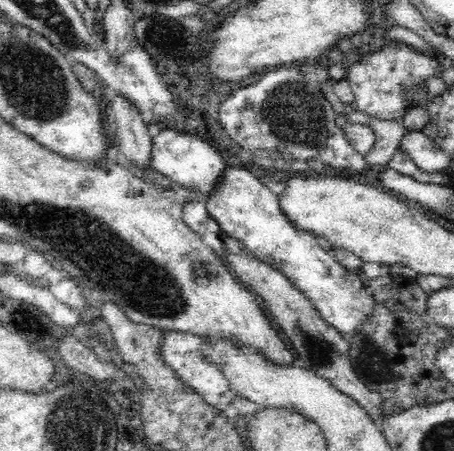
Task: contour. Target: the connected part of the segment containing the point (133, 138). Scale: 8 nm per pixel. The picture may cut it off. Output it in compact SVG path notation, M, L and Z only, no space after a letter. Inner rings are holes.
M110 94L109 101L115 113L116 138L122 156L139 168L149 168L153 138L140 111L125 96Z

